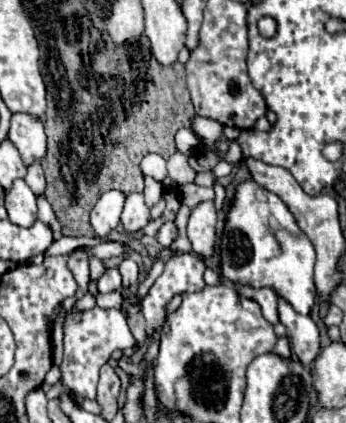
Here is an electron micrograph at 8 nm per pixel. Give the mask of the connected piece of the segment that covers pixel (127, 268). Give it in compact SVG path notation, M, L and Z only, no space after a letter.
M122 259L120 263L120 275L122 275L122 285L128 287L138 281L138 265L132 259Z

